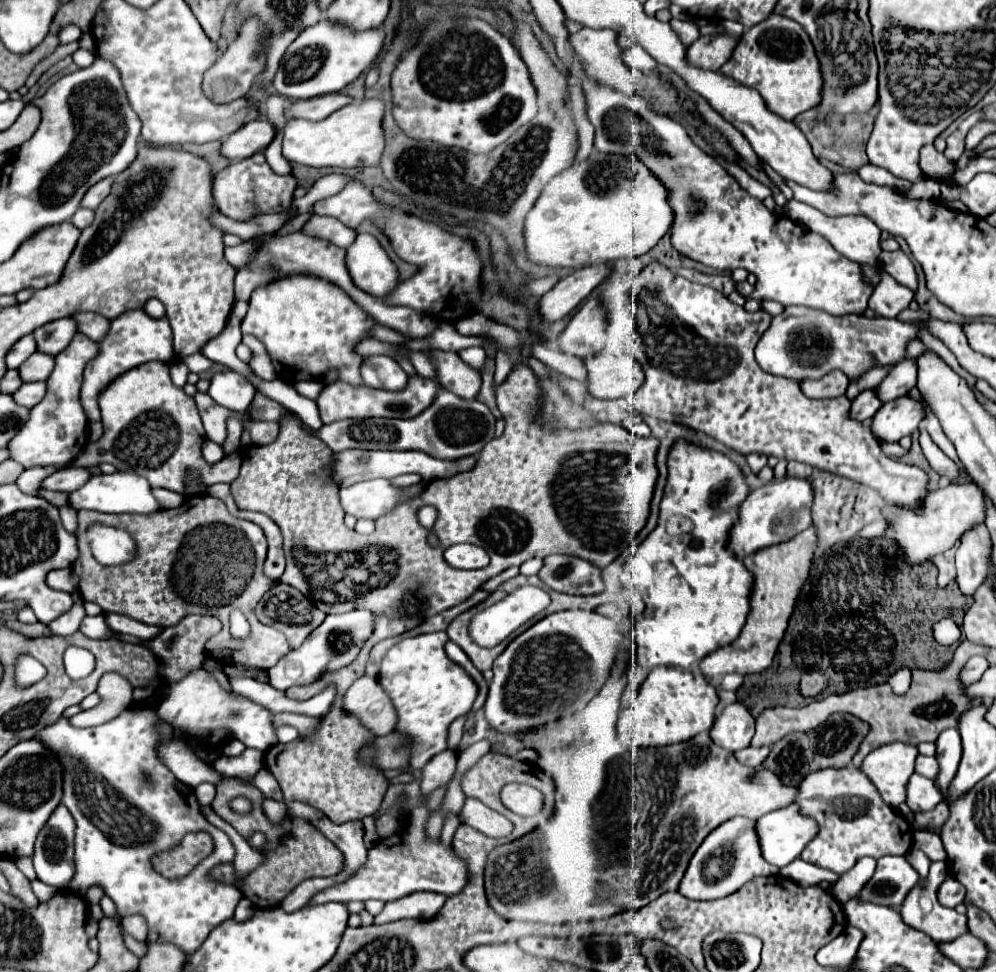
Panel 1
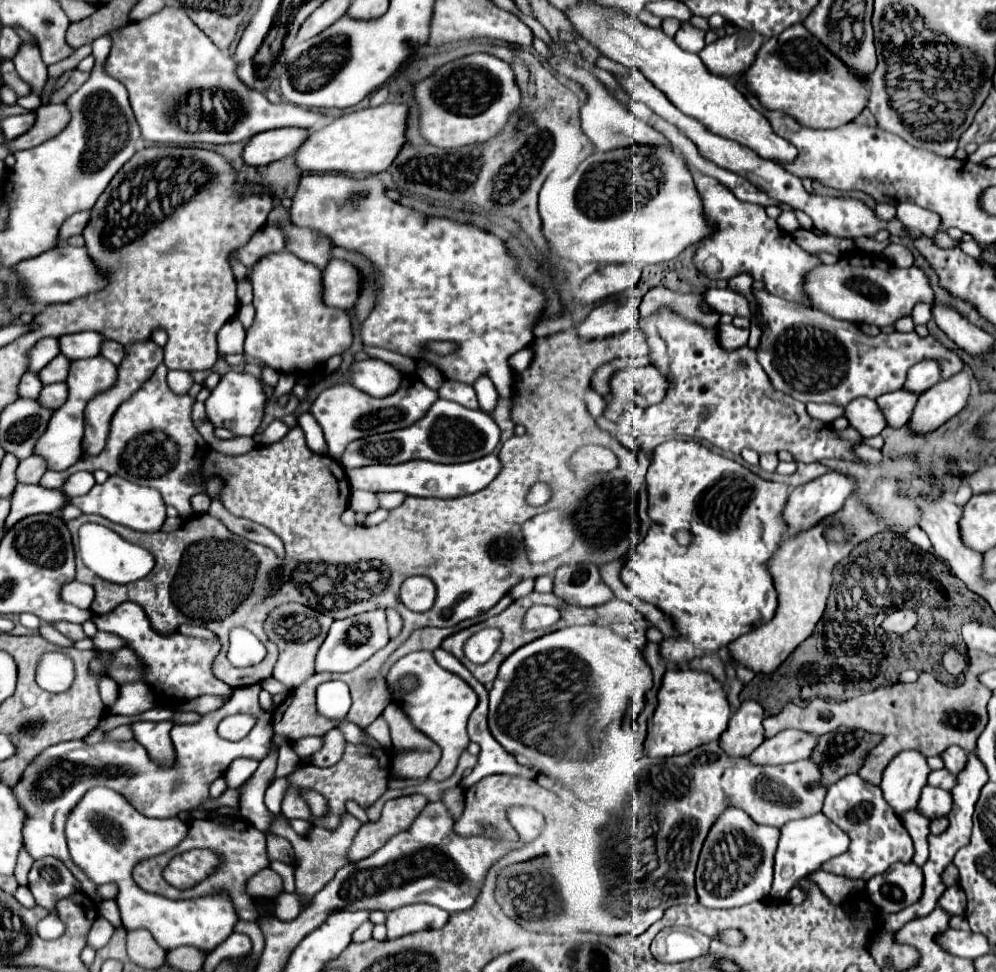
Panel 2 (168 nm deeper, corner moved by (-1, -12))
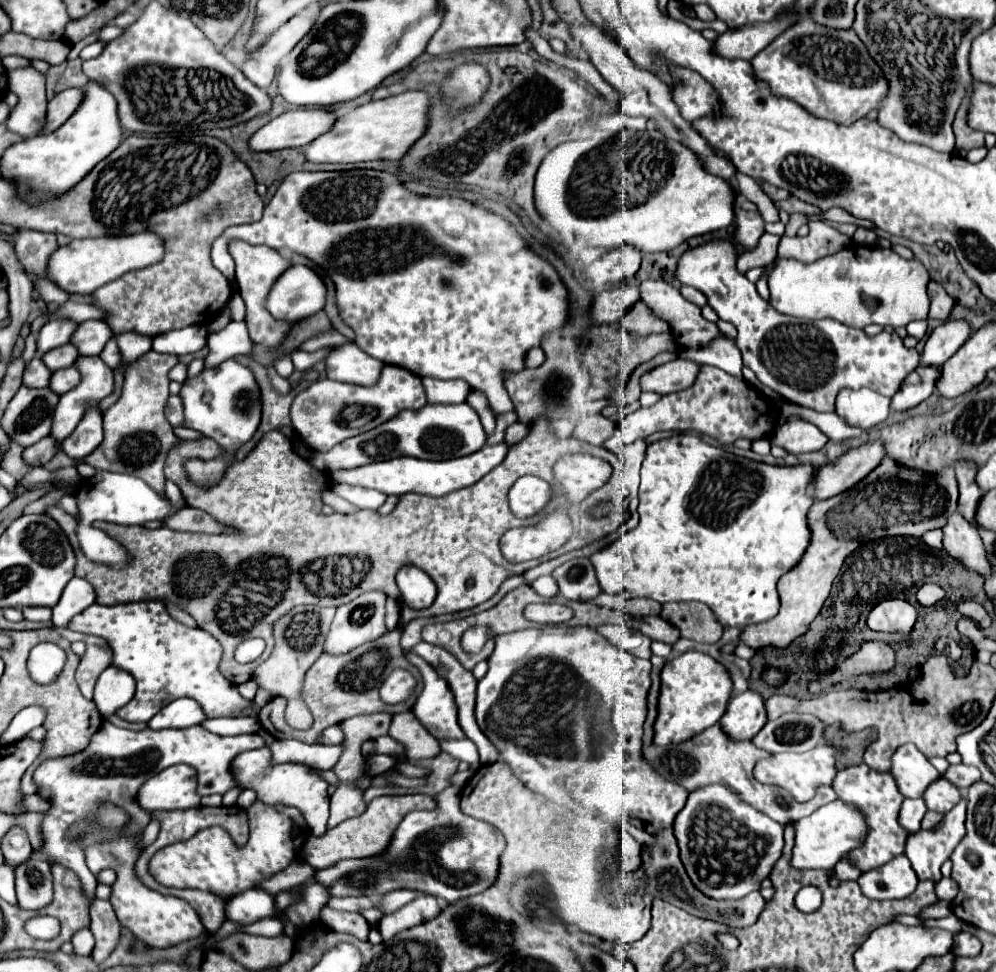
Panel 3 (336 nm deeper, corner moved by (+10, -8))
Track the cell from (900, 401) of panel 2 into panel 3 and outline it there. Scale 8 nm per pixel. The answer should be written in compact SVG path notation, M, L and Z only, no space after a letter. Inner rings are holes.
M916 367L912 375L908 375L902 383L902 389L892 397L890 401L890 411L908 411L928 399L934 391L934 381L936 381L938 371L934 367Z

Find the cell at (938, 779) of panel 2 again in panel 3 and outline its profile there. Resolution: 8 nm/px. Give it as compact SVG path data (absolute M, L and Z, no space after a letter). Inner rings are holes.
M950 765L942 777L948 779L958 789L966 789L966 787L970 787L970 783L974 783L976 779L980 779L980 771L976 771L976 767Z

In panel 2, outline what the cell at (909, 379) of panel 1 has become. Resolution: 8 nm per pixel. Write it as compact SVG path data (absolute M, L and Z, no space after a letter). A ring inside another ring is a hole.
M927 359L927 361L921 361L921 363L917 363L909 369L905 389L915 391L915 393L923 393L929 387L933 387L935 383L939 383L939 379L941 379L939 361L937 359Z

